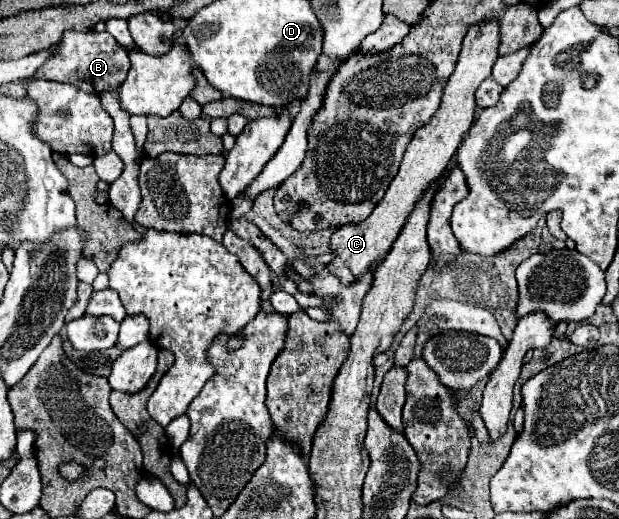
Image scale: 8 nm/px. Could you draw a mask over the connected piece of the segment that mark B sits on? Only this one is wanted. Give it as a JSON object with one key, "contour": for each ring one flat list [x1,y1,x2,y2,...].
{"contour":[[64,32,62,44,56,46,58,52,46,60,46,64,36,72,36,78,74,84,84,92,102,94,106,88,118,88,126,78,130,60,126,48,122,48,108,32]]}

